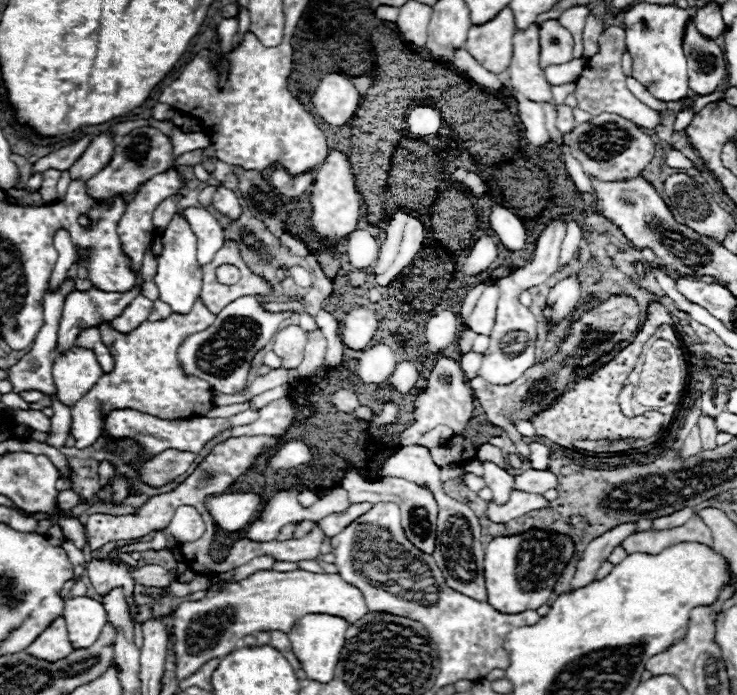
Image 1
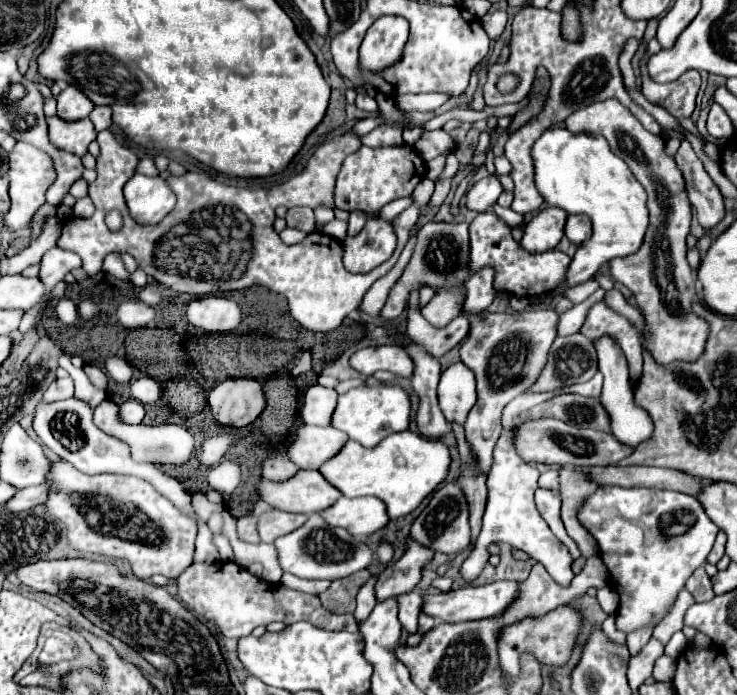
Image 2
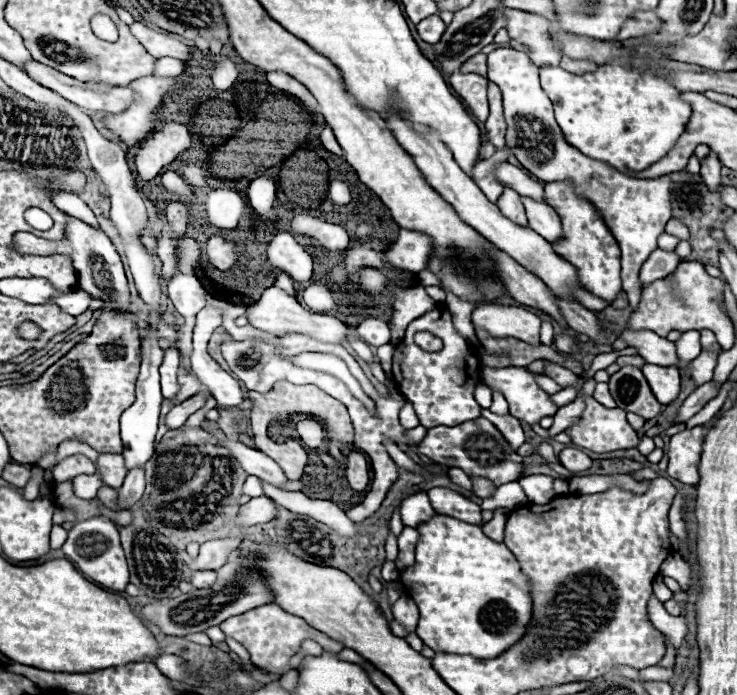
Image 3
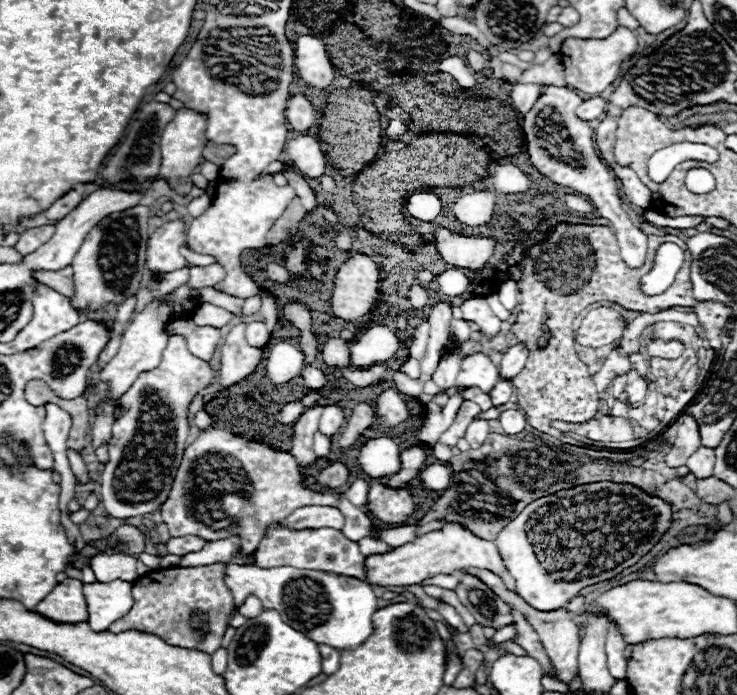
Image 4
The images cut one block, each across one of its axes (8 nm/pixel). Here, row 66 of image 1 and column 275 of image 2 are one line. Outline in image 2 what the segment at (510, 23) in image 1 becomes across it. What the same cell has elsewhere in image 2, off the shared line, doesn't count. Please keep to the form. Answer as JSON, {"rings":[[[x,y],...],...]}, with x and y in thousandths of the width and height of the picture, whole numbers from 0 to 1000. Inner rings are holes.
{"rings":[[[407,676],[393,694],[369,696],[355,691],[350,696],[350,719],[385,737],[426,740],[448,731],[464,708],[453,702],[434,679]]]}

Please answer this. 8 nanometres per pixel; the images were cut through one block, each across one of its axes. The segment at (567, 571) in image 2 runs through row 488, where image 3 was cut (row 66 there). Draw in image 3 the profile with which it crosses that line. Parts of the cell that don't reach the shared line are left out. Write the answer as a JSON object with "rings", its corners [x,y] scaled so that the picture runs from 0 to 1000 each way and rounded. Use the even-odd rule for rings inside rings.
{"rings":[[[697,69],[668,72],[662,78],[662,112],[665,112],[665,118],[676,121],[678,129],[681,129],[681,153],[684,153],[684,170],[687,170],[687,210],[700,224],[700,230],[708,236],[708,242],[714,242],[733,262],[773,262],[779,268],[779,276],[787,285],[801,288],[801,294],[811,302],[811,308],[817,311],[822,325],[828,325],[828,334],[833,334],[833,342],[839,345],[841,360],[844,360],[844,414],[852,423],[855,443],[863,446],[866,435],[868,435],[868,426],[871,426],[871,414],[874,414],[866,403],[868,386],[877,377],[877,371],[890,360],[890,342],[901,334],[904,319],[912,314],[912,305],[909,305],[909,253],[901,250],[898,256],[871,262],[866,256],[852,256],[852,253],[836,247],[833,242],[817,236],[817,233],[806,233],[803,227],[787,222],[782,213],[776,216],[776,222],[754,222],[763,213],[768,213],[768,201],[765,201],[765,193],[763,193],[760,181],[752,173],[749,147],[738,135],[738,129],[733,127],[730,98],[725,95],[725,89],[716,83],[714,75],[703,75]]]}

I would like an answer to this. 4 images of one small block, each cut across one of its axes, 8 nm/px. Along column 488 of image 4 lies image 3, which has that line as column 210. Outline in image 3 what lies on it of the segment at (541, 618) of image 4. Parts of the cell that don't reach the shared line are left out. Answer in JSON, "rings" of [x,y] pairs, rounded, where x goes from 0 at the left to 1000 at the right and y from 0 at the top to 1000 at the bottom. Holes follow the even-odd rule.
{"rings":[[[271,820],[261,826],[261,840],[266,846],[280,846],[280,843],[288,843],[290,837],[293,837],[293,823],[288,820]]]}

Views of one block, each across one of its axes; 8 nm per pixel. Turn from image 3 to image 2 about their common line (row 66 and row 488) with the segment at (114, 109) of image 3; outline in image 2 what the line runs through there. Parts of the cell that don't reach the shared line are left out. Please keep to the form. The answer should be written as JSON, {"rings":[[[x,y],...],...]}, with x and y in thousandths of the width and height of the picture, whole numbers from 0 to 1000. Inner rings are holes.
{"rings":[[[60,694],[60,696],[54,696],[54,699],[43,699],[43,702],[33,702],[33,705],[27,705],[11,725],[8,725],[8,731],[14,734],[14,737],[30,737],[30,734],[41,734],[41,731],[46,731],[46,728],[54,728],[57,722],[62,722],[62,717],[65,717],[65,705],[62,702],[68,702],[65,699],[65,694]]]}

